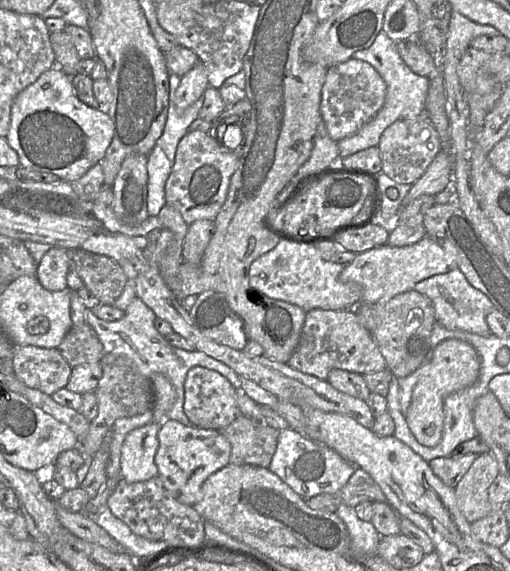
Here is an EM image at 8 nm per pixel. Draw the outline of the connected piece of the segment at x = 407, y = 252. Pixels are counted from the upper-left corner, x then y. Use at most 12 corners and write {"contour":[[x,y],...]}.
{"contour":[[430,236],[356,254],[339,275],[375,305],[458,268]]}

